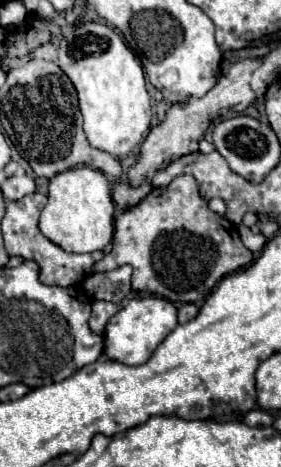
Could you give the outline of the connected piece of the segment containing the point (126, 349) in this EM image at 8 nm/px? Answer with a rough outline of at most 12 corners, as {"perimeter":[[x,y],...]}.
{"perimeter":[[163,298],[129,300],[105,326],[105,356],[145,364],[177,326]]}

